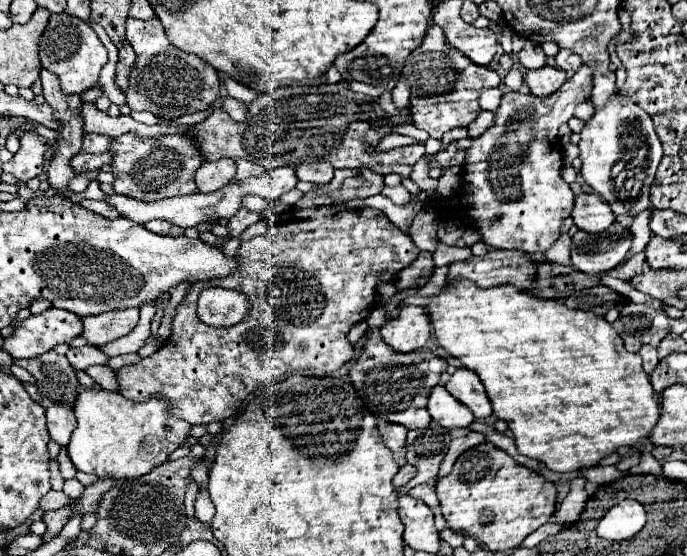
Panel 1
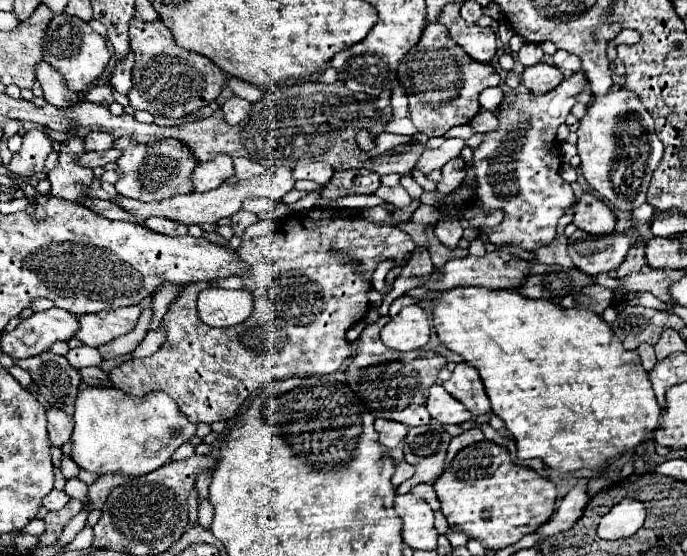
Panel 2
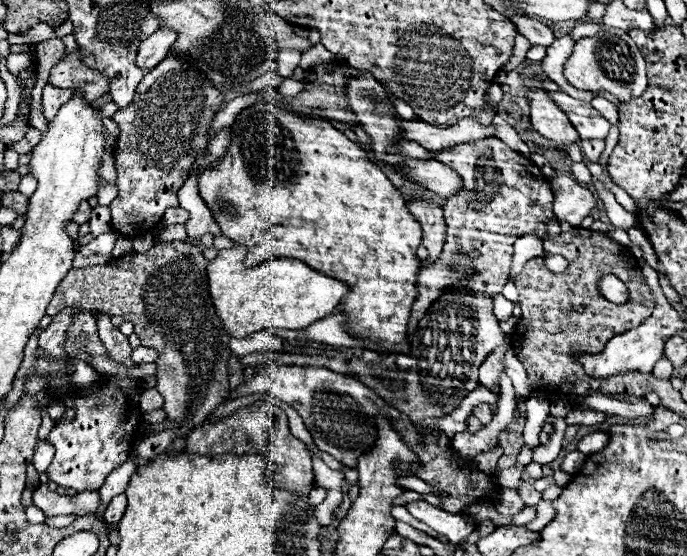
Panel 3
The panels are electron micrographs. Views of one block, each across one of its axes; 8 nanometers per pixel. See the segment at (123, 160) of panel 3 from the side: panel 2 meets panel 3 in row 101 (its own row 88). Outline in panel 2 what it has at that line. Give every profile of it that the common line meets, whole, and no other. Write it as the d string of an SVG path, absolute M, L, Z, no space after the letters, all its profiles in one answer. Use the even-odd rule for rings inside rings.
M130 22L130 46L136 58L136 66L132 70L132 90L128 94L130 106L134 110L146 110L154 116L166 118L182 118L198 108L208 106L208 102L216 100L226 84L226 76L218 66L214 66L206 56L194 54L190 50L182 50L164 22Z

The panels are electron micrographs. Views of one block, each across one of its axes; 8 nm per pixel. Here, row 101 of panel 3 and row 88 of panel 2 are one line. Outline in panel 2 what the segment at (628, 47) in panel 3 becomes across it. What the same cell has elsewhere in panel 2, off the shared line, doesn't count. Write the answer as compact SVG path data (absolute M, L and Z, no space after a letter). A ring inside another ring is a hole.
M620 86L602 98L592 96L576 134L582 174L588 184L622 212L644 204L652 172L658 166L664 148L654 132L654 120L642 106L642 100L632 94L632 90L626 90L626 86Z

